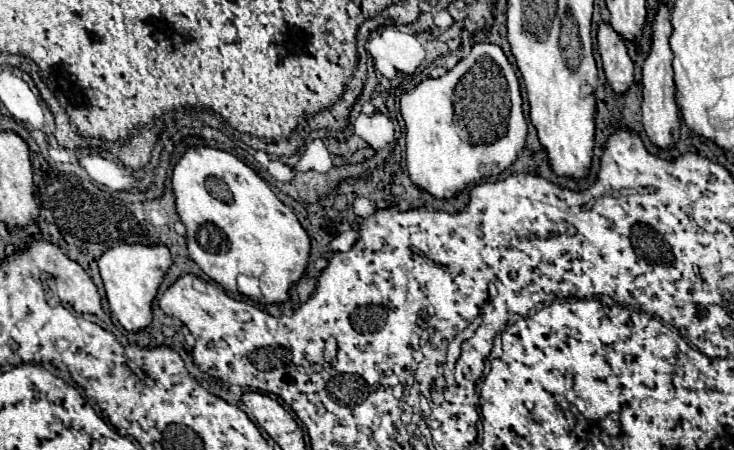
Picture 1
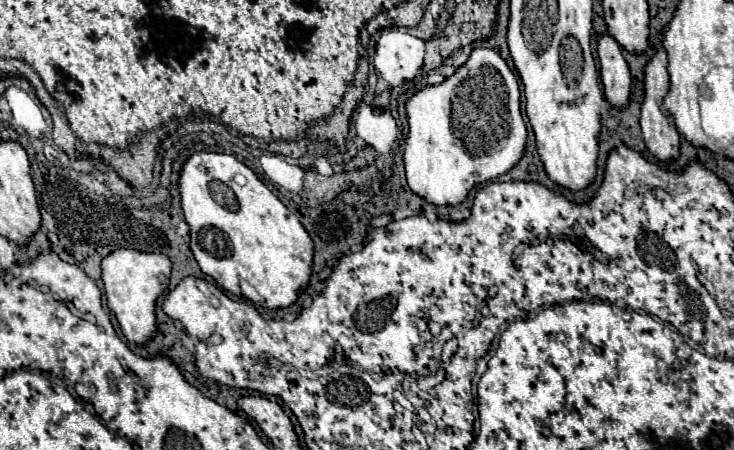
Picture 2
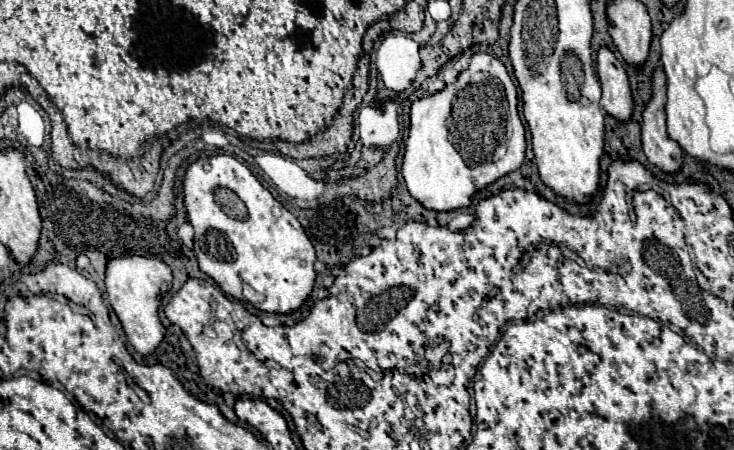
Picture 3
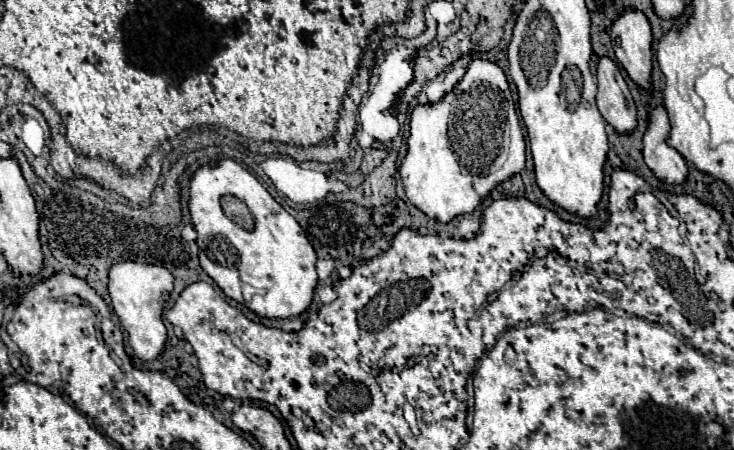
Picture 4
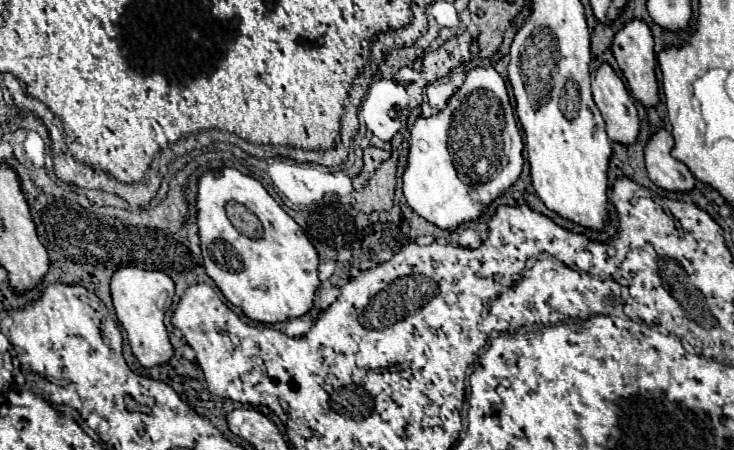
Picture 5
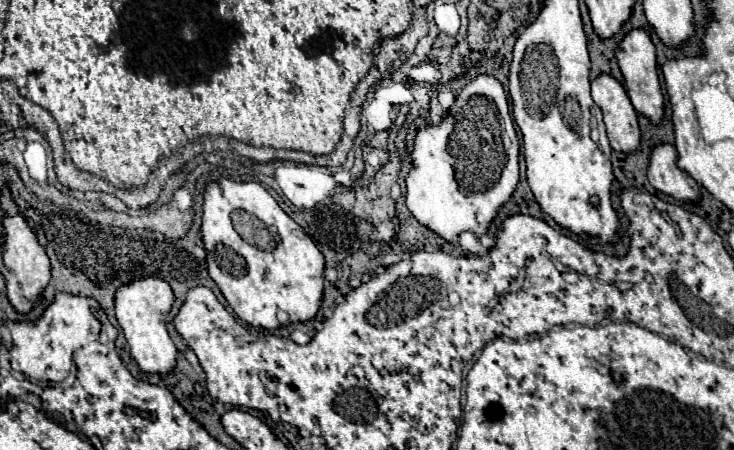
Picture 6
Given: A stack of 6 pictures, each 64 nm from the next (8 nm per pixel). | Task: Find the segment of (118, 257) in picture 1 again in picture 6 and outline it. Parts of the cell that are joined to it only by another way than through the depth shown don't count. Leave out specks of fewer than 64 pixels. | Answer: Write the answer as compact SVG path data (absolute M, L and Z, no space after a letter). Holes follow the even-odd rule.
M154 276L132 278L126 286L118 288L116 292L116 320L126 336L130 354L142 368L142 372L164 376L172 372L176 366L178 350L166 330L166 314L170 312L172 304L174 304L172 288L164 280Z

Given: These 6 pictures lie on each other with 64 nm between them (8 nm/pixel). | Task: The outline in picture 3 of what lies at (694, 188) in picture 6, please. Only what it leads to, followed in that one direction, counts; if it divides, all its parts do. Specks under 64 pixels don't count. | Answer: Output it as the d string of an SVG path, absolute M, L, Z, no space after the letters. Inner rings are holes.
M662 70L654 72L652 80L652 100L646 104L642 114L642 150L650 164L664 170L666 174L678 174L682 168L684 152L666 134L664 116L664 96L666 96L666 76Z

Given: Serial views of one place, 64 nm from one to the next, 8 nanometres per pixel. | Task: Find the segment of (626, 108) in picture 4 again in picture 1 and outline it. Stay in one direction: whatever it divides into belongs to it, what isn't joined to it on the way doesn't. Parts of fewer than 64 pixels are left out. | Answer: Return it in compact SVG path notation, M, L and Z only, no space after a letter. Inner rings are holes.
M608 22L600 24L596 38L606 82L614 94L624 94L634 82L634 64L626 52L626 42Z

